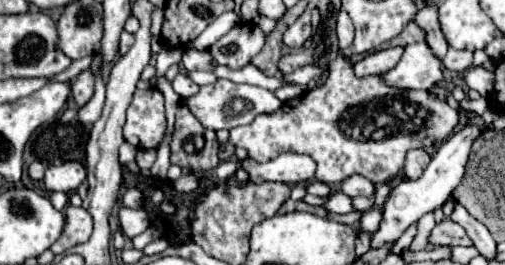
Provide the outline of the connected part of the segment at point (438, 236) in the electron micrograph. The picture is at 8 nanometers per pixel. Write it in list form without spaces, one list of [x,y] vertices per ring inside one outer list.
[[[443,219],[437,223],[429,235],[429,243],[433,245],[471,245],[471,239],[463,231],[463,227],[451,219]]]

